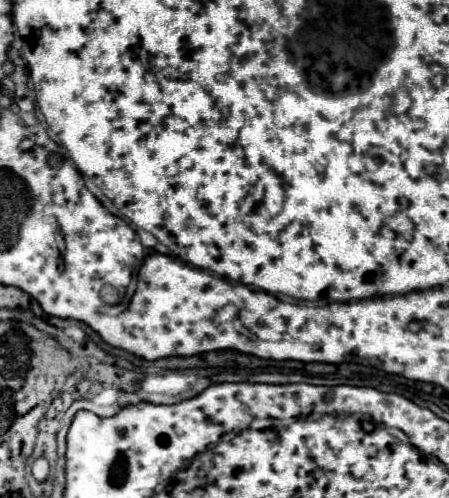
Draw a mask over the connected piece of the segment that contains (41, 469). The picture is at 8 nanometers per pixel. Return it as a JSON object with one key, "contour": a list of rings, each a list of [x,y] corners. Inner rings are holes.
{"contour":[[[37,457],[33,461],[33,475],[35,475],[37,481],[45,481],[47,479],[47,475],[49,475],[49,463],[47,463],[45,457]]]}

